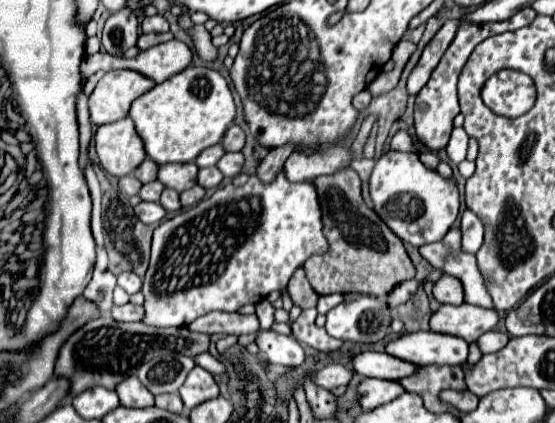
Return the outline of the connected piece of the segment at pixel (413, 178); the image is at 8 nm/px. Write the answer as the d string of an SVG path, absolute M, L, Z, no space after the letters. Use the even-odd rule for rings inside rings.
M385 152L369 178L373 210L403 242L423 246L443 240L459 214L459 190L455 178L443 178L437 170L425 168L417 154Z

